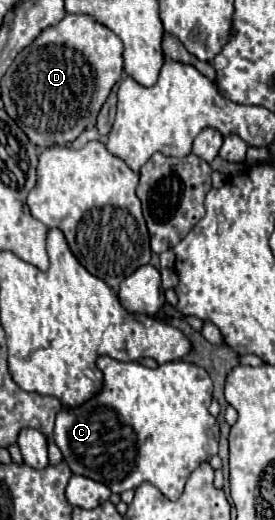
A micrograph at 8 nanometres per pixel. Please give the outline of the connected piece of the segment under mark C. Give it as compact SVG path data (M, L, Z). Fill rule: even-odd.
M99 356L97 366L101 368L101 372L103 372L103 376L105 376L103 390L101 390L95 398L91 398L89 402L85 402L81 408L77 408L77 410L65 410L65 408L63 408L63 410L57 414L57 422L55 422L55 432L53 432L53 436L55 436L57 446L59 446L61 452L63 452L63 460L69 464L69 468L71 468L73 474L81 474L81 476L87 476L87 478L91 478L91 480L97 480L97 482L109 486L111 492L121 494L121 492L125 492L125 490L137 488L137 486L143 484L143 482L151 482L151 484L157 486L169 500L177 500L177 498L181 496L183 486L185 486L187 478L191 476L191 472L193 472L199 464L209 462L211 456L217 454L217 446L219 446L219 424L217 424L217 420L215 420L215 418L209 414L209 410L207 410L209 404L211 404L211 392L213 392L213 382L211 382L209 374L207 374L201 366L191 364L191 362L181 362L181 360L177 360L177 362L167 362L167 364L157 366L157 368L147 368L147 366L139 364L139 362L121 362L121 360L109 358L109 356Z

